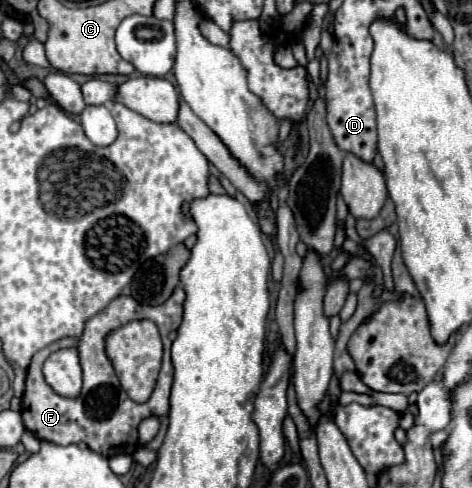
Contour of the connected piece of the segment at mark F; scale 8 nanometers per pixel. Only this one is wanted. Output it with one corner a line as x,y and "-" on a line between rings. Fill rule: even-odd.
177,286
171,298
161,304
161,306
143,306
131,296
119,296
107,306
107,310
95,314
93,318
87,320
83,334
79,338
67,336
61,338
43,350
39,350
27,368
27,380
25,380
25,392
23,392
23,404
21,404
21,416
25,422
25,428
31,430
39,440
49,440
55,444
79,444
87,442
87,446
103,456
115,456
115,454
133,454
137,448
137,424
143,418
149,416
165,416
169,412
169,390
173,382
173,366
171,366
171,356
169,356
169,332
175,330
181,324
181,314
183,314
183,300
185,292
-
136,319
153,320
159,326
163,344
165,344
165,354
163,354
163,368
157,378
157,388
153,390
151,398
145,404
131,402
131,398
125,394
125,390
119,386
119,380
115,376
115,370
105,356
105,336
123,326
125,322
-
61,348
77,348
81,366
83,366
83,392
77,398
67,398
57,394
43,378
43,362
49,358
49,354
61,350

